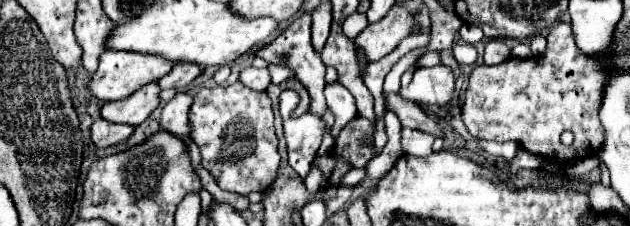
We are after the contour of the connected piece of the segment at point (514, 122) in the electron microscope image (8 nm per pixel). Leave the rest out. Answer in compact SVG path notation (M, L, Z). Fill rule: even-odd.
M558 23L548 35L548 47L542 57L532 59L506 59L500 65L480 65L472 71L470 83L466 89L466 101L462 105L462 119L468 131L486 141L516 141L530 153L550 157L554 161L574 161L582 157L596 155L604 141L604 131L598 121L600 105L600 87L604 87L604 65L588 61L574 43L570 23ZM564 131L574 133L574 143L560 145L560 135Z

